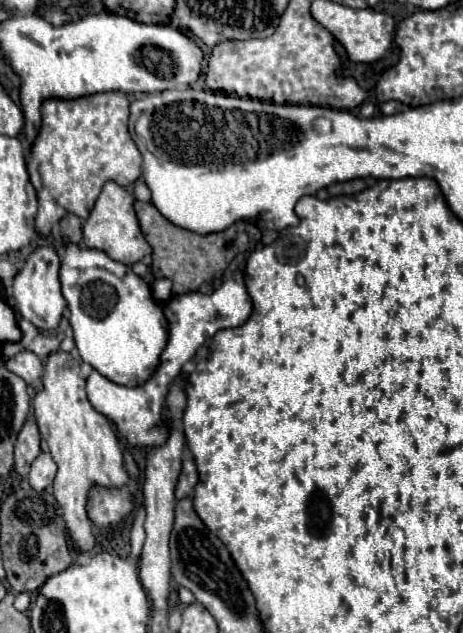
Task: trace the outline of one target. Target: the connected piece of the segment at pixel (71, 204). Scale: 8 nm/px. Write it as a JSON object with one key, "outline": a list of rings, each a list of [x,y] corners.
{"outline":[[[104,92],[76,100],[46,100],[42,104],[42,128],[26,156],[30,182],[38,194],[38,216],[36,216],[38,236],[48,238],[52,234],[52,228],[66,214],[76,214],[78,218],[86,220],[106,182],[112,180],[118,186],[126,188],[140,176],[142,154],[138,152],[128,132],[128,104],[130,102],[124,92]]]}

